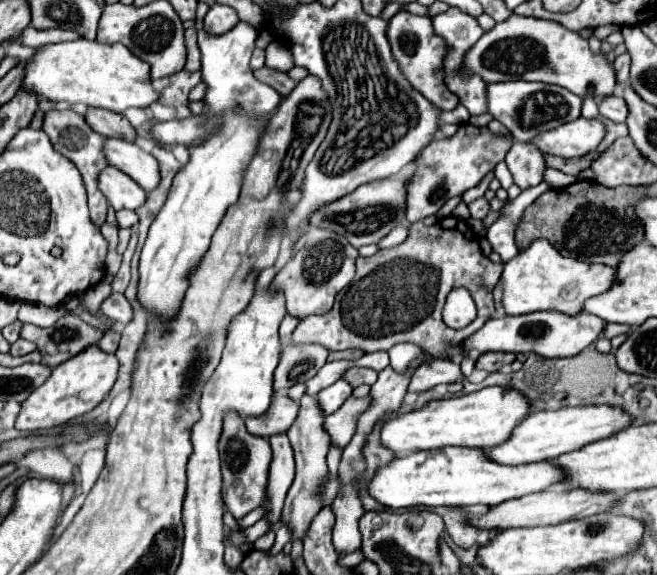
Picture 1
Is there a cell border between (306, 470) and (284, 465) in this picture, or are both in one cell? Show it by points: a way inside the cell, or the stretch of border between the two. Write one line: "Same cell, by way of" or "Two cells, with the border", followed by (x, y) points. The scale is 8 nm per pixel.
Two cells, with the border (278, 524), (287, 493), (296, 475), (293, 446), (286, 434)

